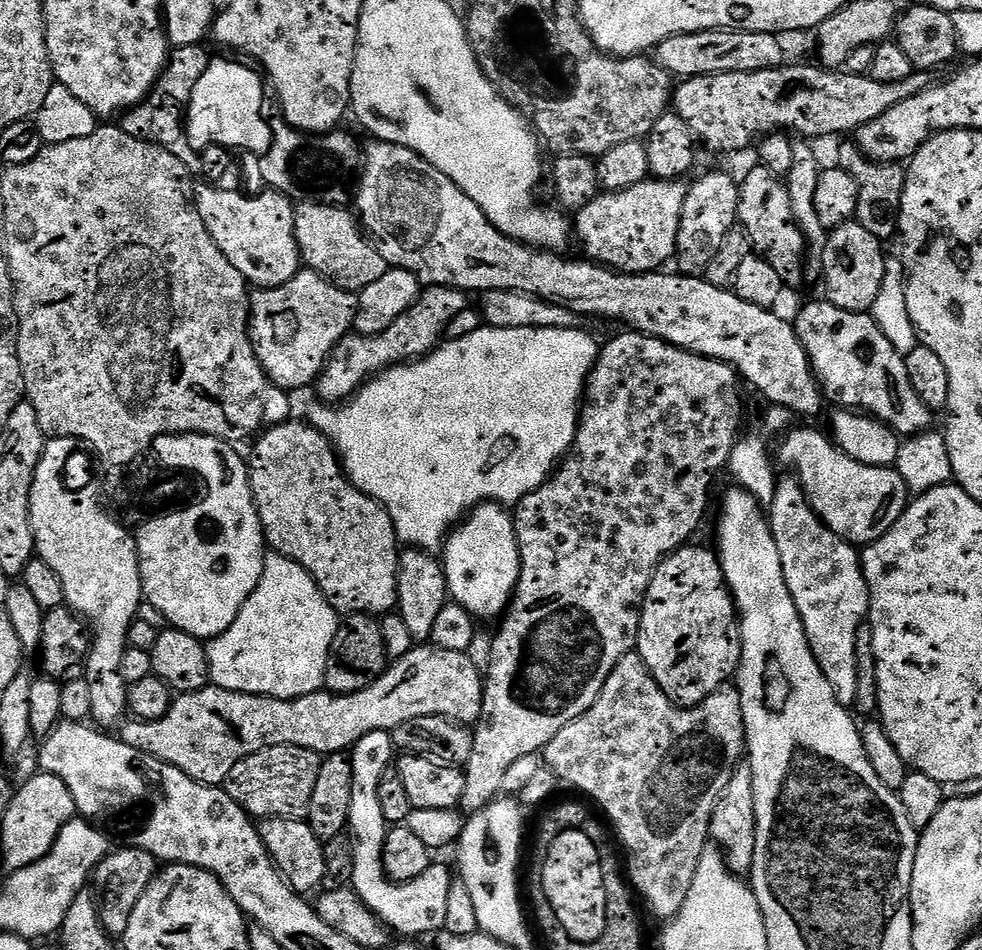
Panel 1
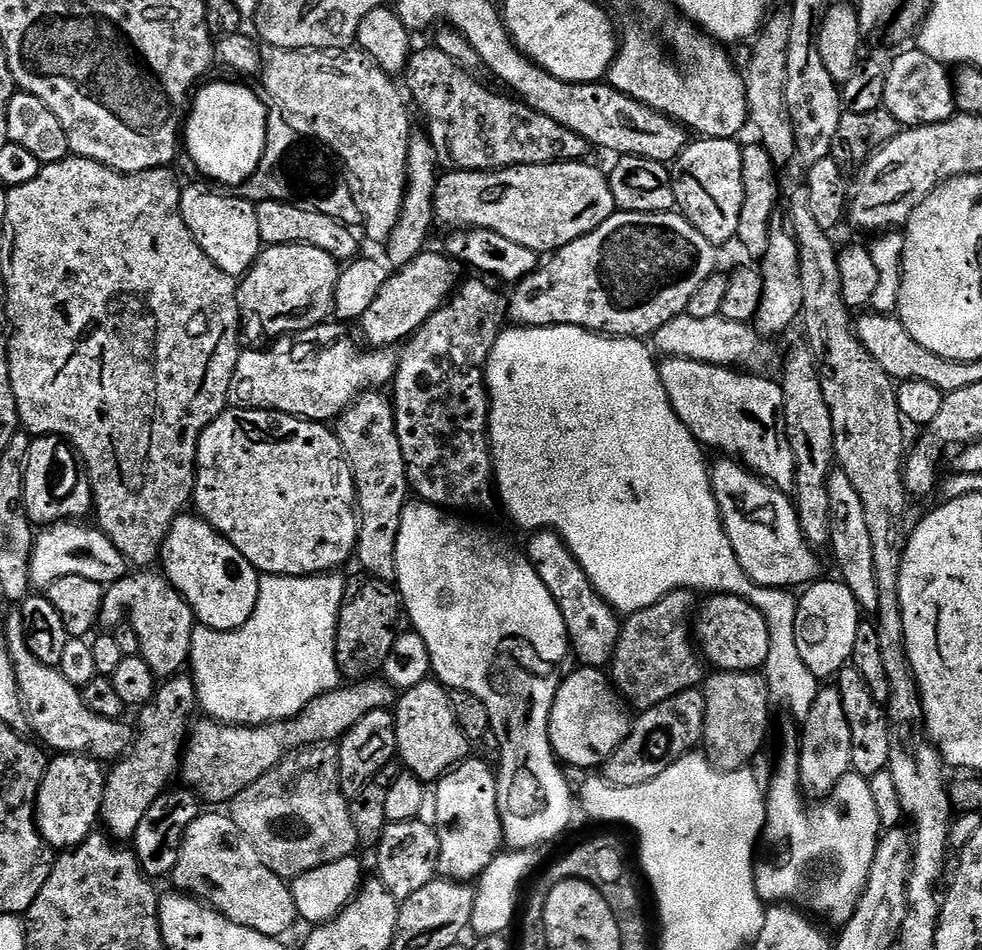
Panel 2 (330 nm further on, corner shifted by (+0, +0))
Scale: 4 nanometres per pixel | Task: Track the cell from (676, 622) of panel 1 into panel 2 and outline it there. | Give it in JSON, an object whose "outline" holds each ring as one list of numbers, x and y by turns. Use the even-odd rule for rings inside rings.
{"outline":[[731,594,709,596,712,597,705,602,704,609,702,609,703,604,699,609,696,624,703,655,707,659,709,656,717,664,717,669,726,672,752,670,763,665,771,650,770,632,763,614,750,601,743,600,741,596]]}

